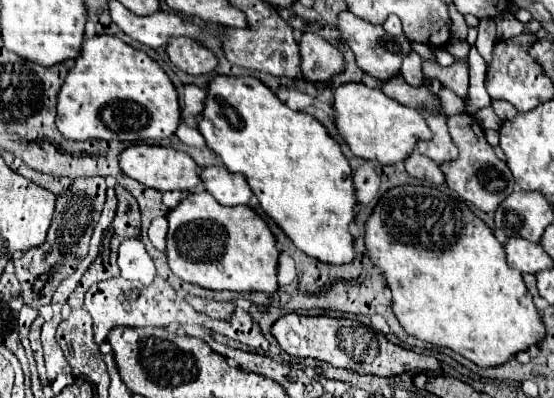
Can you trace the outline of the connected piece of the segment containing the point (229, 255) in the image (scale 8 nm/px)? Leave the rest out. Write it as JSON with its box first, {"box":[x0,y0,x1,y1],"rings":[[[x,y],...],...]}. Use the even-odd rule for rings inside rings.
{"box":[167,193,277,291],"rings":[[[187,193],[187,197],[167,213],[167,259],[171,271],[187,283],[201,285],[207,289],[229,289],[229,291],[277,291],[277,257],[275,237],[267,223],[247,205],[223,207],[209,193]]]}

